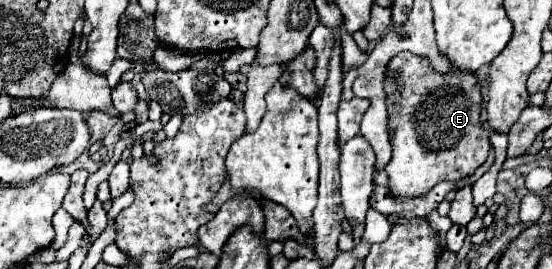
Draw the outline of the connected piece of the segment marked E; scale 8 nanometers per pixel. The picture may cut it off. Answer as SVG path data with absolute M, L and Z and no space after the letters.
M406 51L392 57L388 71L404 83L402 91L394 91L386 73L388 131L392 135L392 159L386 165L386 173L390 175L392 195L402 199L422 197L440 181L470 177L486 161L490 151L490 135L480 127L482 91L476 75L456 67L450 75L438 75L426 59Z

